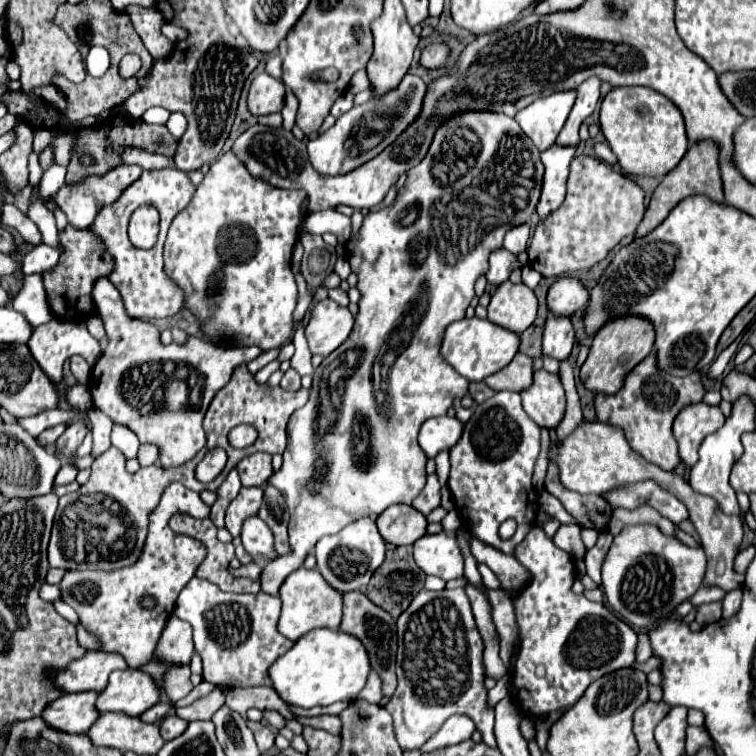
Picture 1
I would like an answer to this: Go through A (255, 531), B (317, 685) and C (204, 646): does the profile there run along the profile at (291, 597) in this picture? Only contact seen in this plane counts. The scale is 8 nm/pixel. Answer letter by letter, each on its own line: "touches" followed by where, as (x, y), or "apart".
A: apart
B: touches (315, 629)
C: touches (278, 620)

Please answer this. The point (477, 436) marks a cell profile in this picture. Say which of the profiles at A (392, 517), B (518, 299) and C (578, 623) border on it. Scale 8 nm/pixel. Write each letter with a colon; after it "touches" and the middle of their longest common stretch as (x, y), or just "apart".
A: apart
B: apart
C: touches (523, 541)

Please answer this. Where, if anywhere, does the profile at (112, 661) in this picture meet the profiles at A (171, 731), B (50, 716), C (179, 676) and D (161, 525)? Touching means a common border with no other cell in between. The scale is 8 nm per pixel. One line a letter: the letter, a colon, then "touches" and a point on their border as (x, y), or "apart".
A: apart
B: touches (80, 692)
C: apart
D: touches (118, 653)

